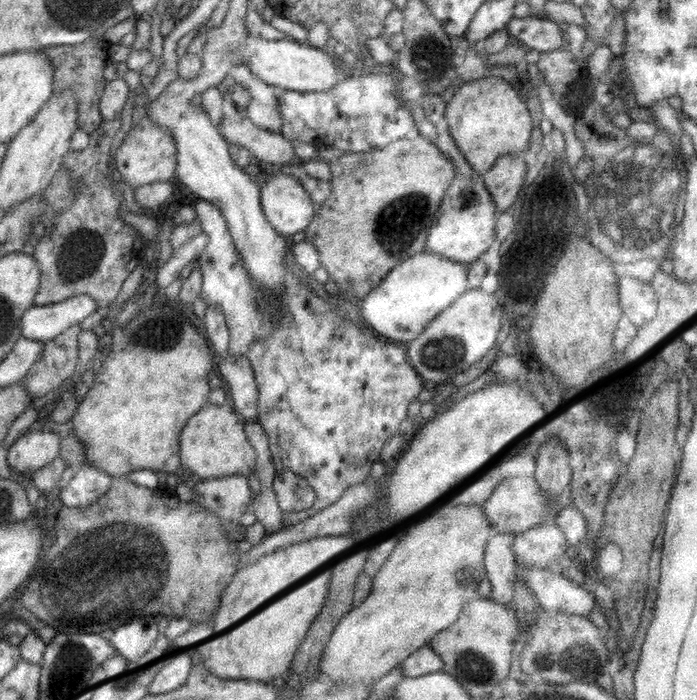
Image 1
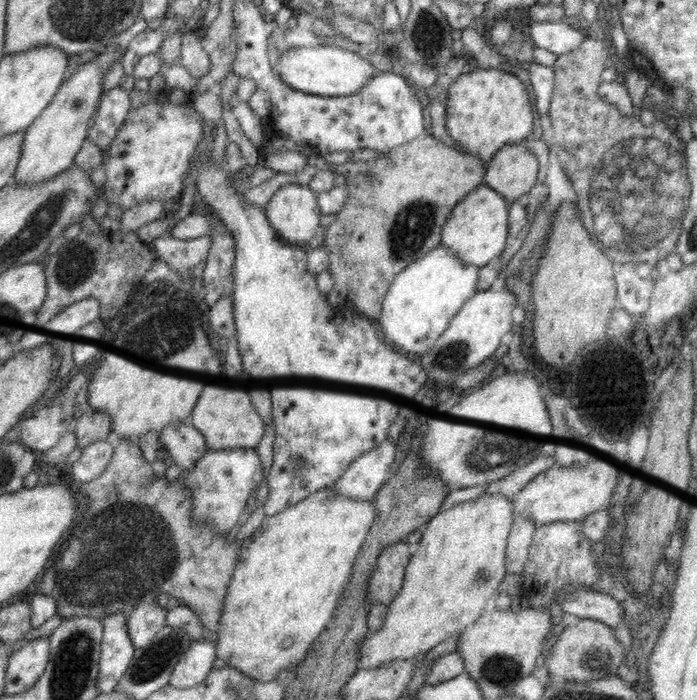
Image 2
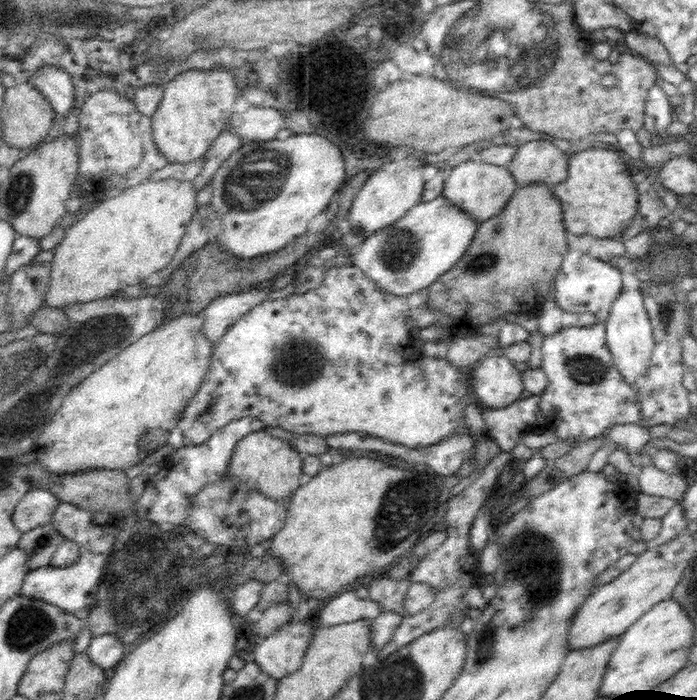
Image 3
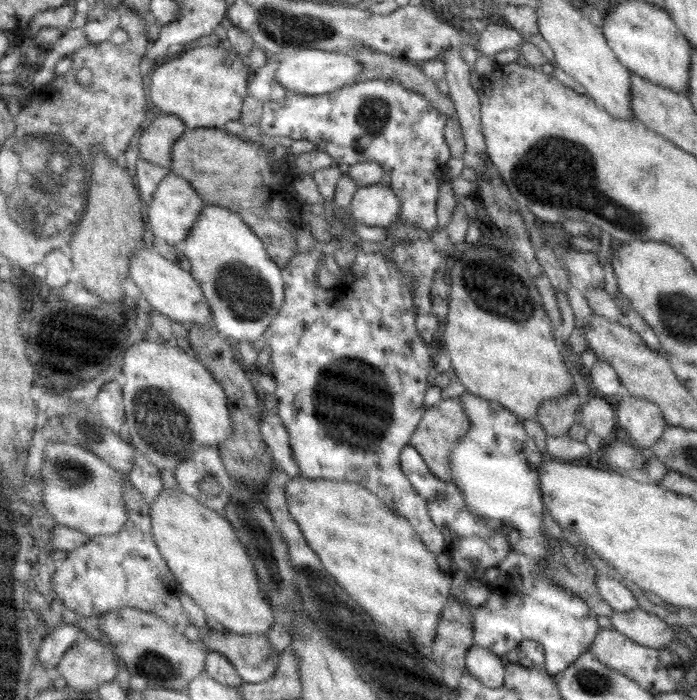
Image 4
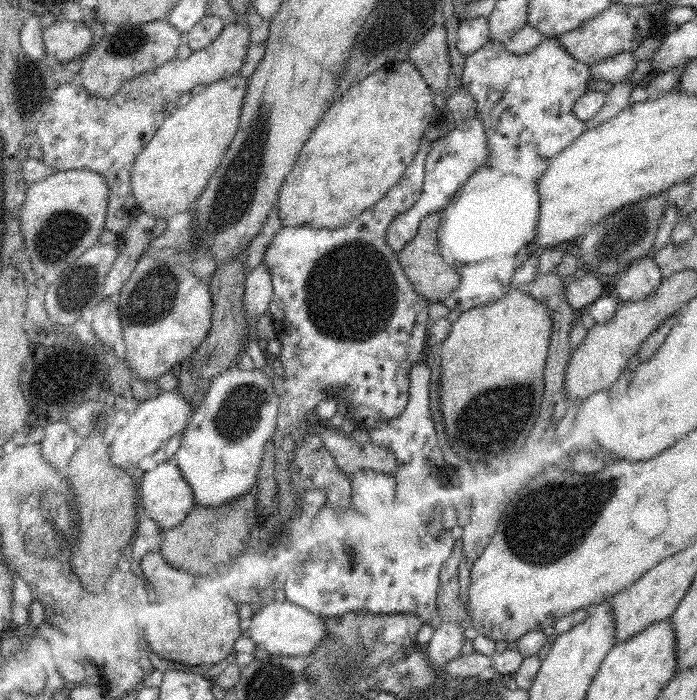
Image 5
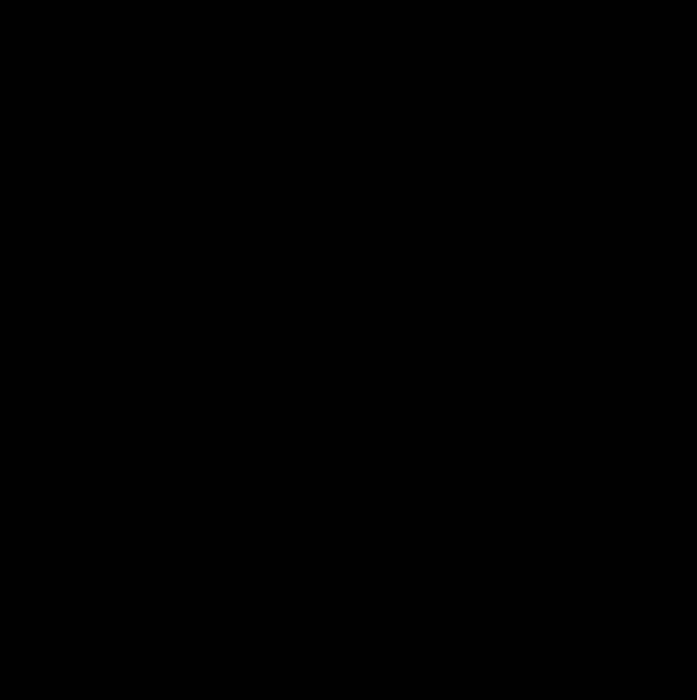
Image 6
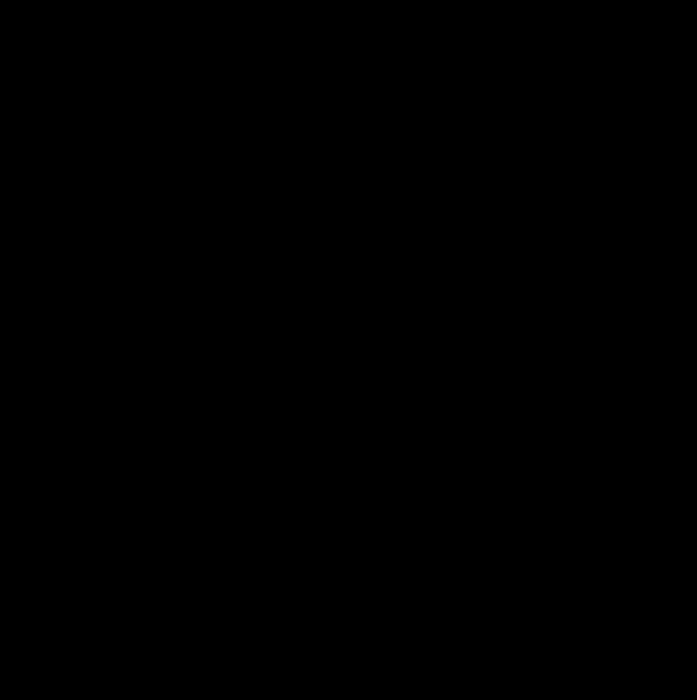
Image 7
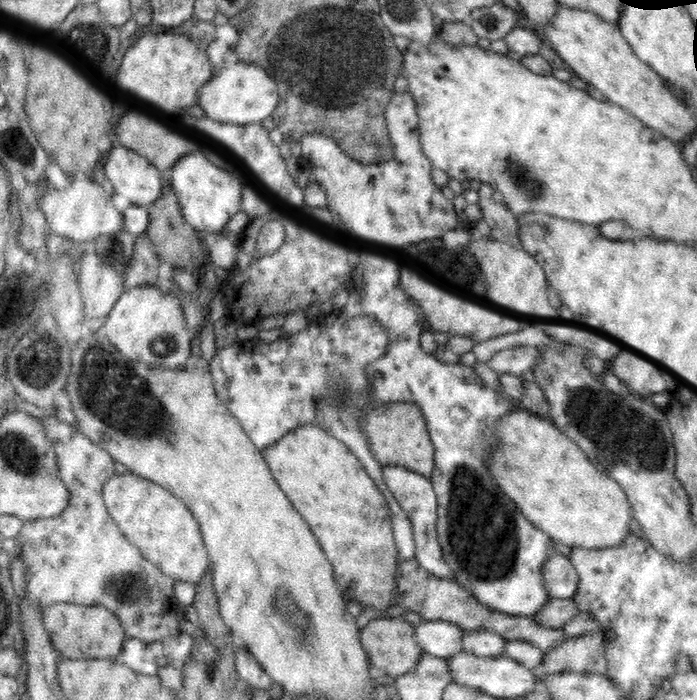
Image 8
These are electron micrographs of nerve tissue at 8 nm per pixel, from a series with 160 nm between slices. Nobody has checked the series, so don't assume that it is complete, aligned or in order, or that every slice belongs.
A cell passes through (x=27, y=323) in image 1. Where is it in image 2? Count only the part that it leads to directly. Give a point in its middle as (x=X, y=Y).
(x=75, y=317)

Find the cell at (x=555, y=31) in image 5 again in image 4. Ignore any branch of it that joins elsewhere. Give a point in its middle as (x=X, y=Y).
(x=595, y=695)

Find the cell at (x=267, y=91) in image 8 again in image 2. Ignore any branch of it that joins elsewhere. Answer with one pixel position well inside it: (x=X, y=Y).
(x=327, y=72)

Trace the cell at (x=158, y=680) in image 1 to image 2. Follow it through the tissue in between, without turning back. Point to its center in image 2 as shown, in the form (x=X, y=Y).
(x=192, y=669)

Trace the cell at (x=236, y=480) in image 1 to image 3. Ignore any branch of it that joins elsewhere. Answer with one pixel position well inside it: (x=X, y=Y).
(x=166, y=500)

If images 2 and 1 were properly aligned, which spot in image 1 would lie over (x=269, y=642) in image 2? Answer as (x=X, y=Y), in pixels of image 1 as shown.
(x=261, y=641)

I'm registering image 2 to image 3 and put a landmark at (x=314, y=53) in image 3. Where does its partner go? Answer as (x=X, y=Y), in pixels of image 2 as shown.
(x=643, y=384)

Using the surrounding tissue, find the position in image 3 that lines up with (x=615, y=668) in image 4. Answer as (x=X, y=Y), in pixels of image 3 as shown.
(x=42, y=629)

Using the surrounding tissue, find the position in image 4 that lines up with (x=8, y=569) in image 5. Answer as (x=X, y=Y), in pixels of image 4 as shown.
(x=0, y=136)

